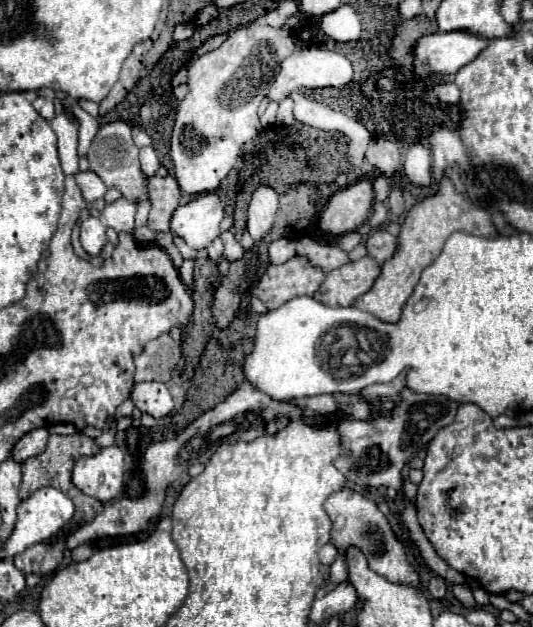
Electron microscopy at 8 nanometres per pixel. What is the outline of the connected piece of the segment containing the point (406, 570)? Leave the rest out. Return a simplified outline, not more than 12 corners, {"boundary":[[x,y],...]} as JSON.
{"boundary":[[353,489],[325,511],[331,543],[361,549],[391,583],[423,589],[407,547],[379,507]]}

